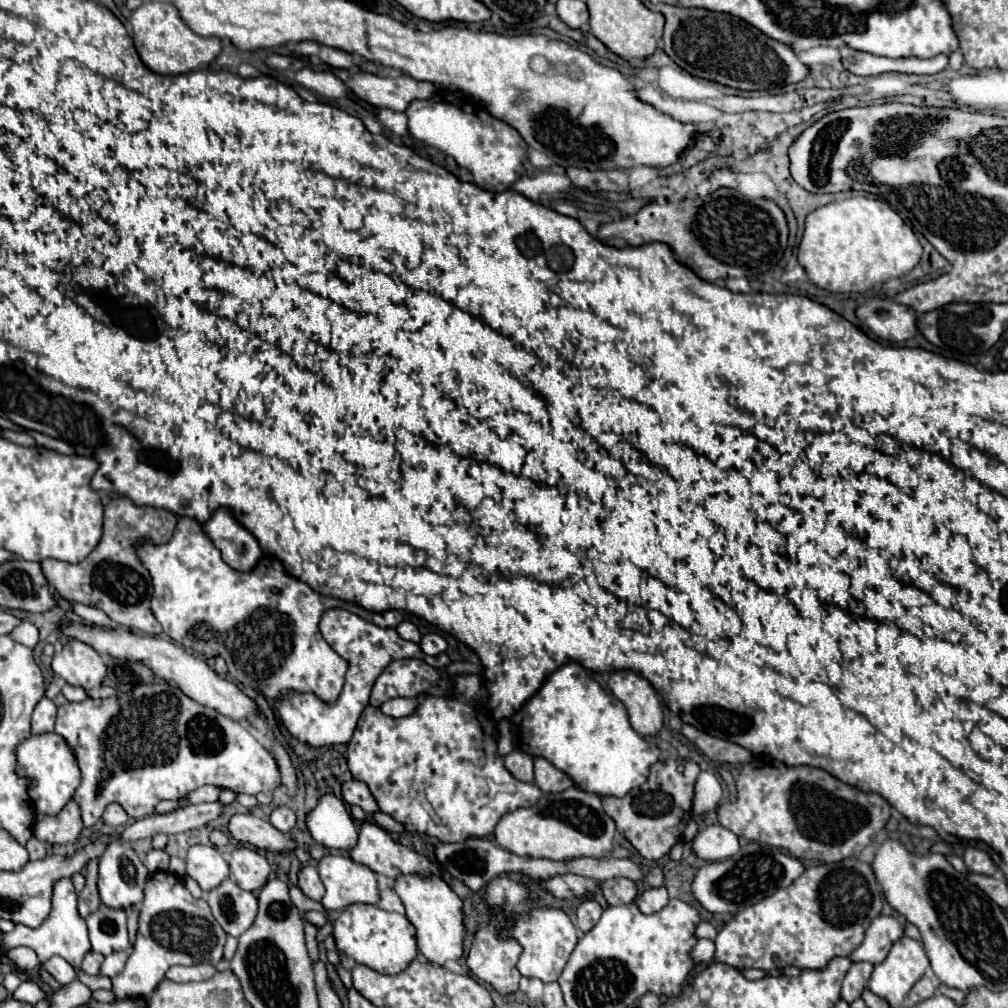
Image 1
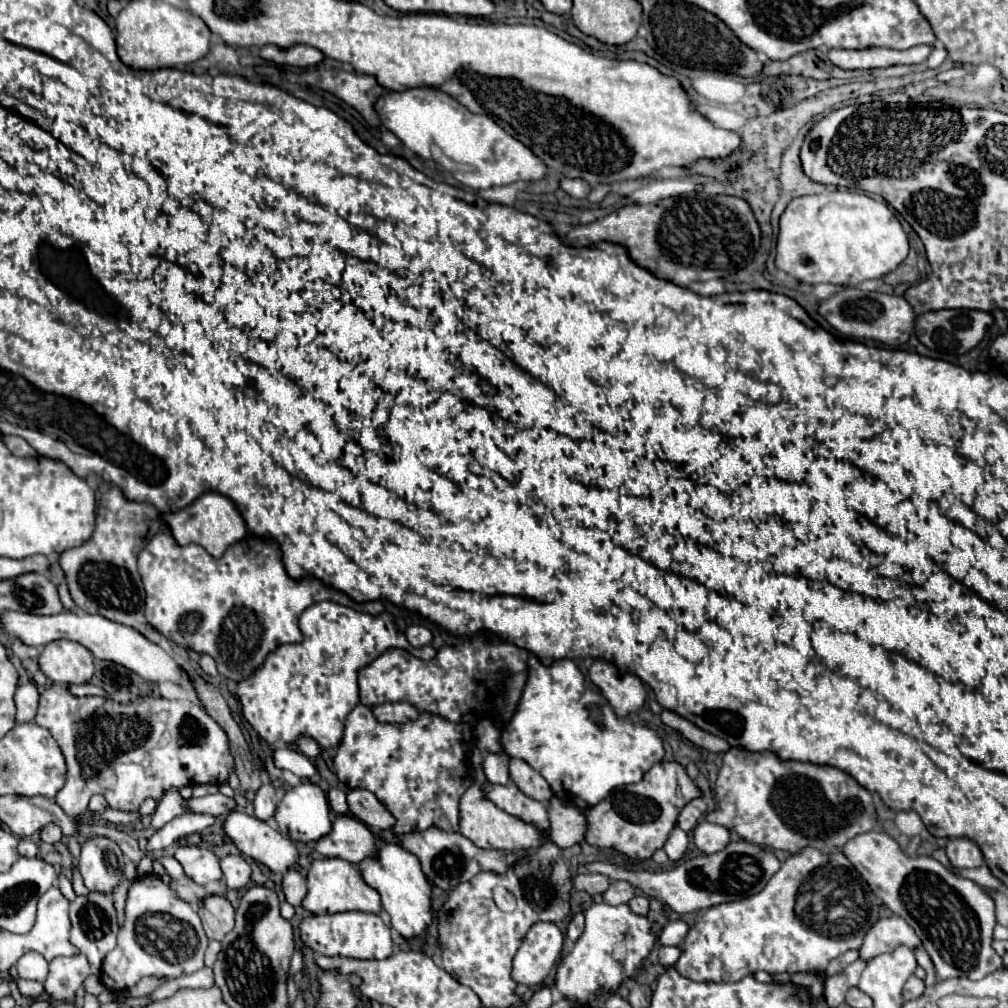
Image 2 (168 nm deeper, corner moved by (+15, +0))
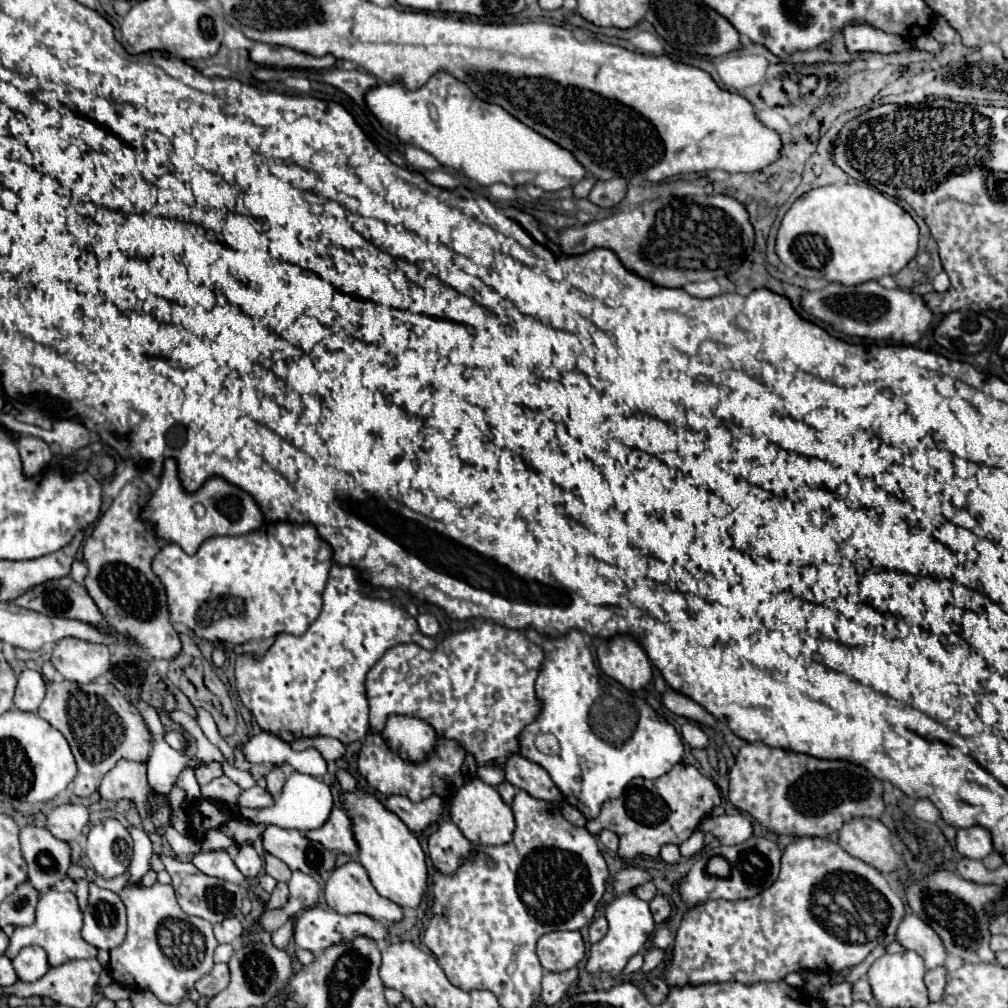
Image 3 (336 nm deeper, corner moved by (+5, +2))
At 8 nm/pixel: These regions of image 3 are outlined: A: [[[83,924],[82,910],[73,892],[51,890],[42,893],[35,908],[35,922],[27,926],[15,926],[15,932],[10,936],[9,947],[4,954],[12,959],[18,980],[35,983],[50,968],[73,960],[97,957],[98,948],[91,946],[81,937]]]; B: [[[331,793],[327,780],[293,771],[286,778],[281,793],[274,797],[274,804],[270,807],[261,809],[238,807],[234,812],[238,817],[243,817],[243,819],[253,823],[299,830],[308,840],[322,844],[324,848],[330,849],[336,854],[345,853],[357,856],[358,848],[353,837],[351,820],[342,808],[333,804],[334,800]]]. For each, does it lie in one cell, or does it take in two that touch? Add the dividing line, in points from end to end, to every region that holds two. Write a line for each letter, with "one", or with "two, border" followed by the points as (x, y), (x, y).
A: two, border (11, 958), (25, 945), (35, 944), (46, 954), (50, 967)
B: two, border (334, 805), (321, 825), (314, 829), (307, 829), (303, 833)

